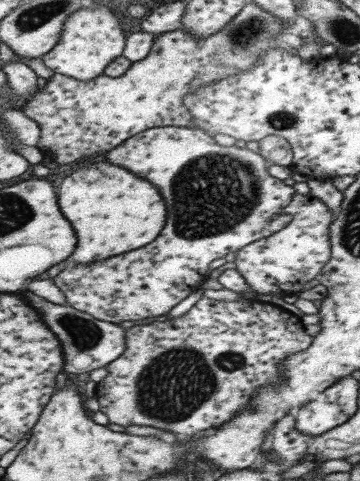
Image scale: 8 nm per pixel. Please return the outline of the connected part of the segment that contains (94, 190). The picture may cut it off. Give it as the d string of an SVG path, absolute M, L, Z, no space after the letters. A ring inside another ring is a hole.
M99 162L95 170L101 172L101 178L95 182L85 182L81 178L81 172L73 172L59 186L57 206L69 220L77 242L69 258L47 270L51 278L55 278L67 264L91 264L141 248L157 238L165 224L163 200L161 196L157 196L149 182L105 162Z

